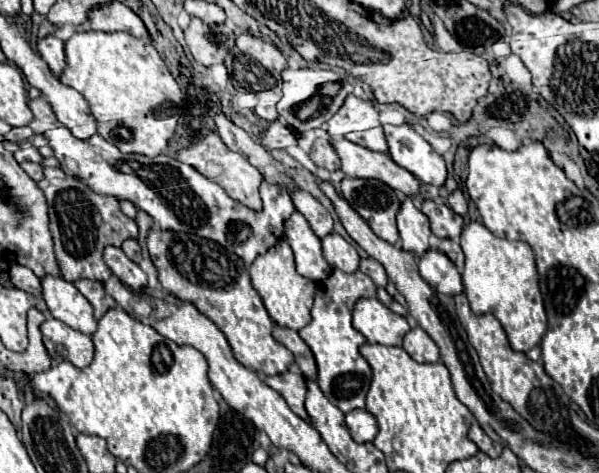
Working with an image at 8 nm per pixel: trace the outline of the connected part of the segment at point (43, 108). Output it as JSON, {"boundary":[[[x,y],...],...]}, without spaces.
{"boundary":[[[43,97],[29,101],[29,107],[31,107],[31,111],[33,111],[33,121],[29,123],[29,127],[31,127],[35,133],[45,133],[45,131],[61,125],[61,123],[57,121],[57,117],[53,115],[53,109],[49,107],[49,103],[45,103]]]}

